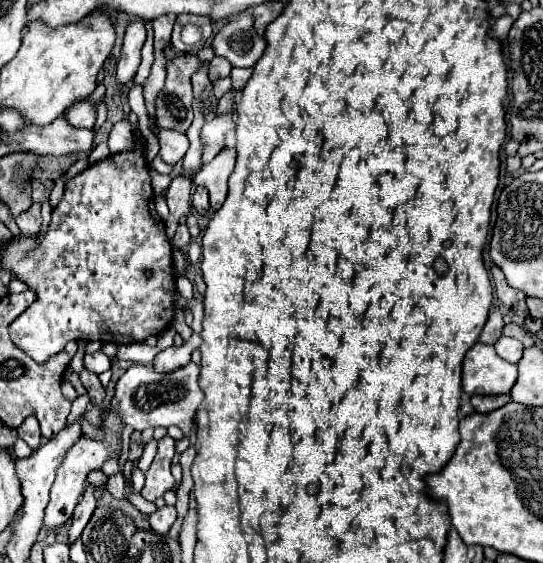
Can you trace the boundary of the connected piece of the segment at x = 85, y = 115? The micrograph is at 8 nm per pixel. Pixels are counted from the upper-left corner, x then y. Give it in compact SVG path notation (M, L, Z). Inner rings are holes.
M97 85L97 89L83 101L71 105L67 109L67 121L77 127L93 129L95 127L95 101L101 101L105 95L105 85Z

